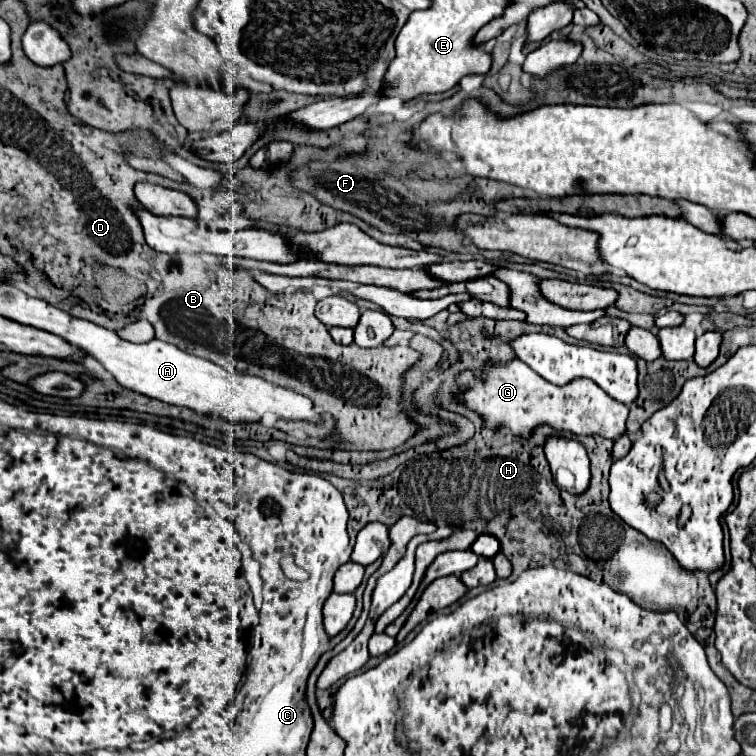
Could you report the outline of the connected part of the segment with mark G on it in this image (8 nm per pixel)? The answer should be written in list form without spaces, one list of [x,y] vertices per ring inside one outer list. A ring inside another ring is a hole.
[[[512,360],[508,366],[492,364],[486,382],[480,380],[478,370],[466,370],[460,374],[460,384],[468,386],[462,400],[484,416],[488,428],[498,428],[500,424],[510,428],[516,436],[528,436],[532,428],[540,424],[550,424],[556,430],[568,430],[572,434],[598,434],[610,440],[620,438],[626,430],[628,406],[612,400],[592,380],[576,378],[566,386],[554,386],[520,360]]]

